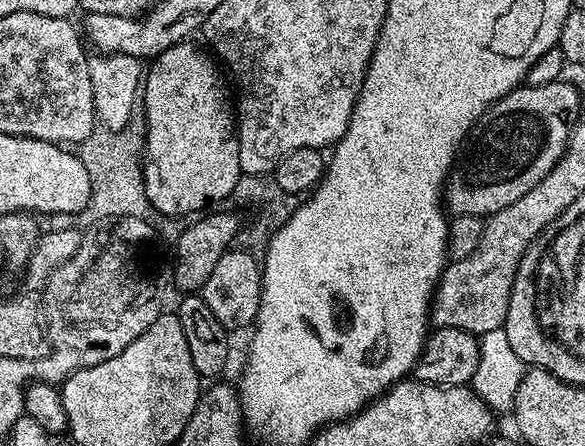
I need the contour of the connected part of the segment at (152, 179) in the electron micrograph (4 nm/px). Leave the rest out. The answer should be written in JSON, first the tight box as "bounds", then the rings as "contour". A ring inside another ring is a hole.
{"bounds":[142,43,242,219],"contour":[[[192,43],[170,46],[155,57],[149,69],[147,66],[142,81],[144,117],[148,120],[148,138],[144,141],[144,149],[148,154],[144,161],[142,157],[144,186],[150,203],[168,219],[180,217],[183,213],[196,215],[207,210],[211,201],[220,201],[228,196],[231,198],[242,176],[238,159],[240,138],[234,105],[228,102],[224,81],[216,70],[217,62],[201,49],[195,49]]]}

